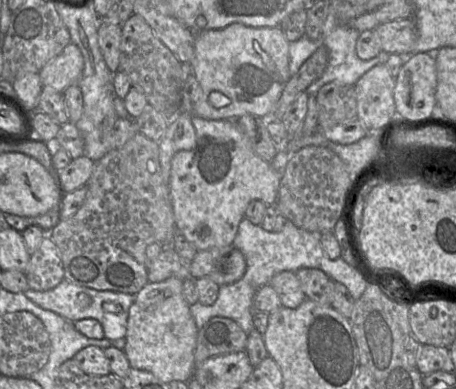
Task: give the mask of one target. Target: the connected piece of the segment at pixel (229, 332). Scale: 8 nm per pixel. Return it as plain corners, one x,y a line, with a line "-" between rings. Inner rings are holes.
213,317
197,334
194,353
196,368
210,357
245,350
247,333
233,320

